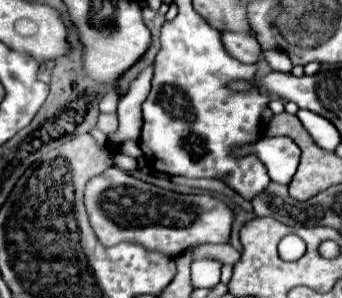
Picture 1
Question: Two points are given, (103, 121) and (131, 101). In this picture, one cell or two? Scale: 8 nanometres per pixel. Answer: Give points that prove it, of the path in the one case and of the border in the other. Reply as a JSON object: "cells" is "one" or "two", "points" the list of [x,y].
{"cells":"two","points":[[109,138],[112,134],[115,134],[117,132],[117,127],[119,127],[117,113]]}

